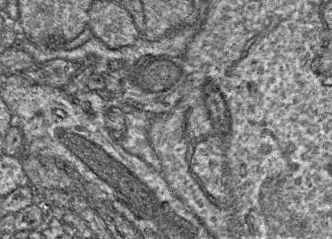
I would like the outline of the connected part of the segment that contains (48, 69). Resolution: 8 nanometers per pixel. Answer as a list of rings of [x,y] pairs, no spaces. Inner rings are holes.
[[[54,59],[23,71],[22,76],[31,84],[65,87],[79,64],[65,59]]]

